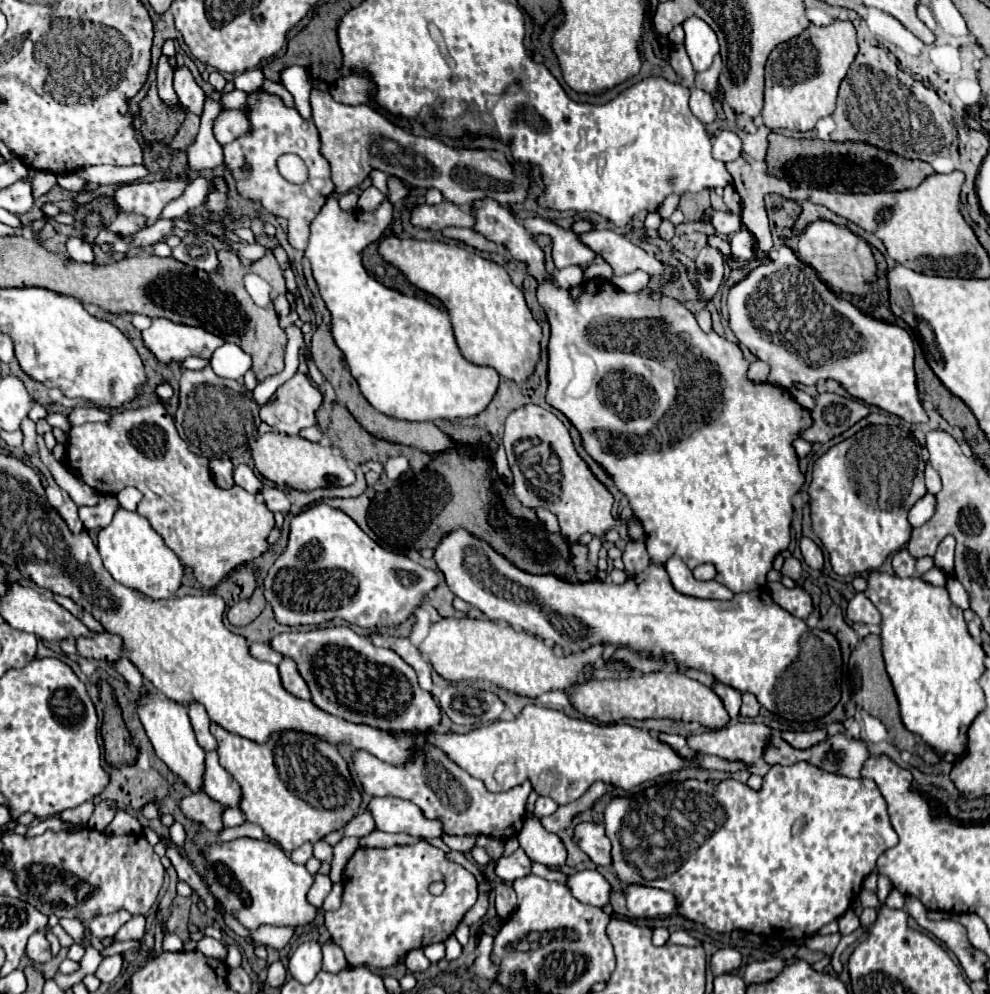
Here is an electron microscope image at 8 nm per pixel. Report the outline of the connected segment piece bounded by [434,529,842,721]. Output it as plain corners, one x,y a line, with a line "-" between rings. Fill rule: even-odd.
458,529
456,533
450,533
448,537
442,539
442,543
436,547
434,551
434,559
438,563
438,569
444,573
444,579
450,587
450,591
468,601
470,605
474,605
476,609
480,609
488,619
492,621
506,621
510,623
512,627
516,629
524,629
536,637
542,637
542,639
552,639
556,647
564,649
564,651
584,651
588,649
590,645
596,645
596,643
604,643
604,645
624,645
624,647
630,647
646,657
652,657
652,659
664,659
666,663
676,663
678,667
692,667
692,669
700,669
708,675
714,675
720,683
724,685
730,685
738,691
748,691
752,693
758,703
762,707
766,707
770,713
776,713
784,719
794,719
794,721
812,721
812,719
822,719
824,715
828,715
840,701
840,677
842,677
842,651
840,651
840,645
838,645
838,639
828,633
828,631
820,631
820,629
810,629
802,619
798,617
792,617
786,609
782,609
778,603
772,601
770,593
766,589
756,589
756,591
748,591
748,593
736,593
730,601
710,601
710,599
698,599
698,597
688,597
688,595
682,595
682,593
676,593
676,589
672,587
670,583
670,577
666,573
664,567
658,567
658,565
648,565
648,569
644,569
644,573
636,575
634,579
628,577
626,583
622,585
616,585
616,583
598,583
598,581
590,581
590,583
582,583
582,585
572,585
572,583
566,583
566,581
560,581
558,577
552,577
552,575
528,575
526,571
520,571
518,567
514,567
508,559
504,559
502,555
498,555
488,543
472,537
468,531
464,529
-
552,615
558,615
560,619
568,619
568,621
550,621

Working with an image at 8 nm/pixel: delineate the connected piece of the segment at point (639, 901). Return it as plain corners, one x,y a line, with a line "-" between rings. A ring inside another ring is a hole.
628,885
626,901
628,901
628,911
634,917
642,917
642,919
654,919
660,915
676,915
678,913
676,895
662,891
662,889

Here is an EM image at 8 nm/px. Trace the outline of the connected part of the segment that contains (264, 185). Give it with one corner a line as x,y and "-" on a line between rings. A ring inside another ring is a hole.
264,89
248,93
248,117
250,133
238,137
224,147
226,169
236,181
236,189
244,199
260,203
264,211
284,217
288,221
288,241
294,249
304,251
310,237
310,223
322,209
326,199
332,195
330,165
320,157
320,135
312,121
300,117
296,109
288,109
278,95
270,95
-
284,153
294,153
304,159
308,167
308,179
300,185
288,183
276,167
276,161
-
250,165
250,169
248,169

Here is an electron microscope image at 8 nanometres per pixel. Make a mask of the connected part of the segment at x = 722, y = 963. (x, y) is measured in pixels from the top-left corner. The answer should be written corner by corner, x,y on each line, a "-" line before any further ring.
727,946
719,949
712,955
710,959
710,967
714,977
722,975
722,973
730,973
734,969
738,969
741,965
742,955
734,947

